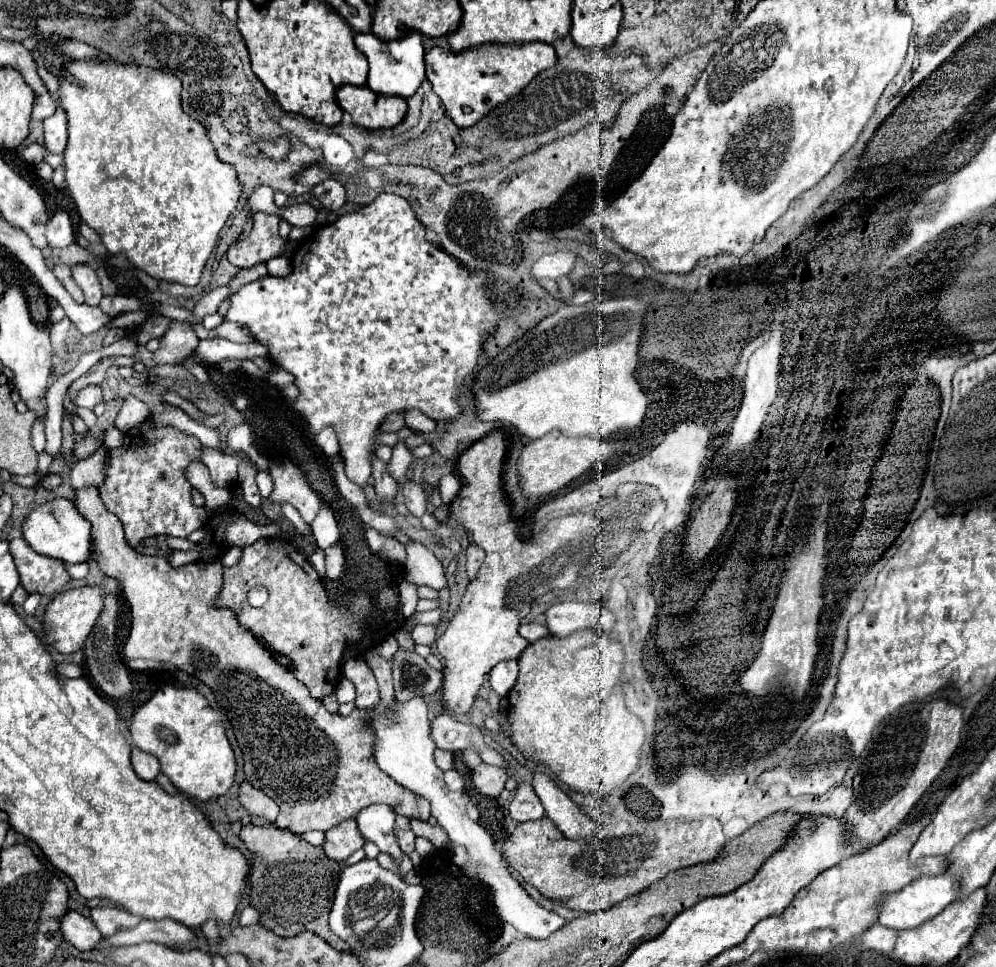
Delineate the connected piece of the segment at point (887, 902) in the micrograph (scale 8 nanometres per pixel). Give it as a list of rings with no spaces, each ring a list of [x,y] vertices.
[[[946,872],[938,874],[938,876],[920,876],[918,880],[914,880],[914,884],[908,884],[900,892],[884,898],[880,902],[878,918],[880,918],[882,926],[894,928],[894,930],[916,928],[916,926],[924,924],[926,920],[932,920],[938,912],[942,912],[956,898],[958,898],[958,884],[954,884],[954,880],[950,880],[950,876],[946,876]]]

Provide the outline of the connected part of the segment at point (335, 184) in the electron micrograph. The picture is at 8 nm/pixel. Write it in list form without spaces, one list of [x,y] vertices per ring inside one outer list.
[[[326,178],[324,182],[316,184],[312,188],[312,194],[322,202],[322,206],[328,210],[328,212],[334,212],[334,210],[340,210],[346,202],[346,190],[342,186],[342,182],[334,180],[334,178]]]

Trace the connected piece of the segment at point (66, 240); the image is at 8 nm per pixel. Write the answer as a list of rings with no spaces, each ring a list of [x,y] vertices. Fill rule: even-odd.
[[[60,210],[52,216],[52,220],[48,222],[48,228],[46,228],[46,240],[48,240],[50,248],[64,248],[74,240],[68,212]]]

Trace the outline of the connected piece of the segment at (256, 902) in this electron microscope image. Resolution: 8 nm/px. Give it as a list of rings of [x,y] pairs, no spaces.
[[[242,826],[240,840],[252,852],[252,866],[248,884],[250,906],[260,912],[260,924],[278,936],[294,936],[296,932],[312,930],[330,942],[338,950],[350,950],[350,946],[334,936],[328,928],[328,914],[338,884],[340,864],[326,858],[322,848],[314,848],[300,840],[300,836],[280,830],[278,826]]]

